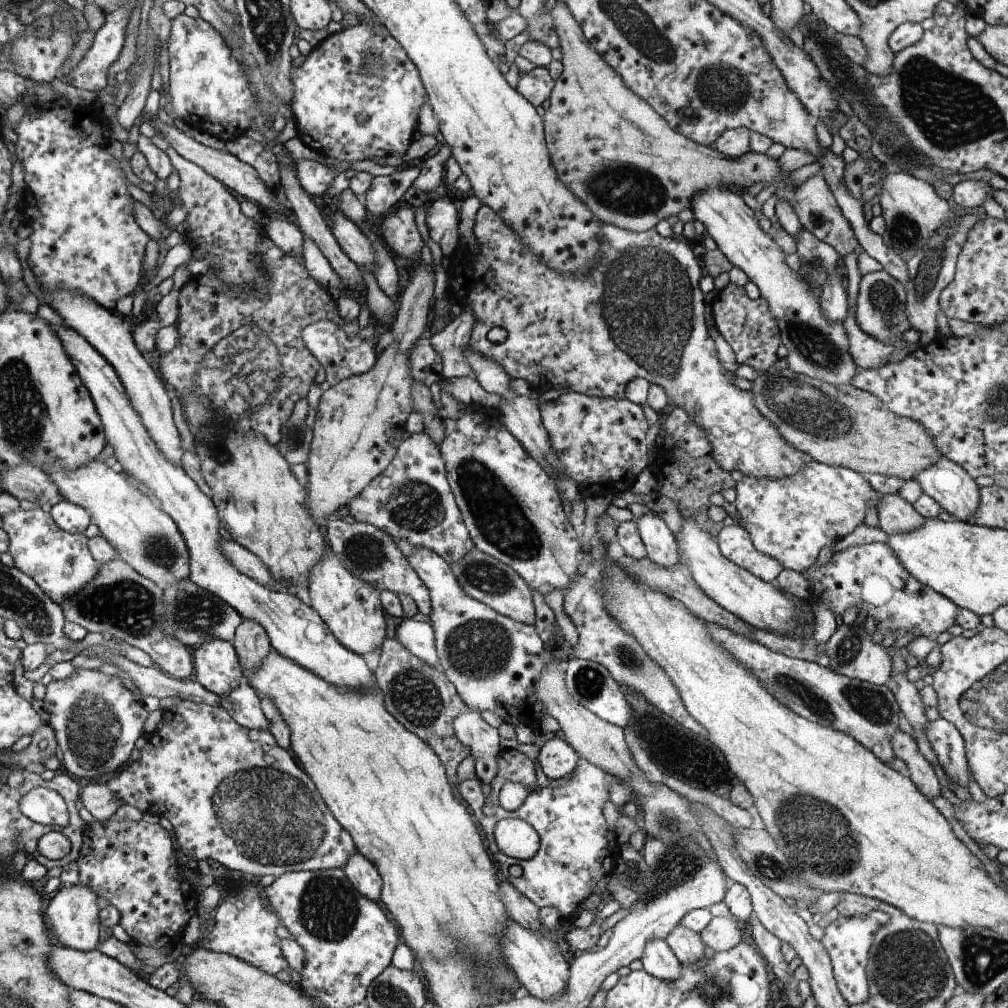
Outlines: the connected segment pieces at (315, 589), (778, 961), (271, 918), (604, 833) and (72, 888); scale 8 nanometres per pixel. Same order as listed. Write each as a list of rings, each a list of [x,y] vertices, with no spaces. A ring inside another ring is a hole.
[[[332,552],[314,565],[309,574],[310,604],[327,622],[337,639],[359,655],[376,650],[386,636],[386,620],[378,593],[368,582],[352,574]]]
[[[756,913],[751,914],[748,922],[752,925],[752,938],[756,946],[762,951],[762,956],[766,958],[774,974],[786,986],[789,983],[788,962],[782,956],[781,940],[765,928]]]
[[[250,884],[250,887],[244,888],[240,898],[245,904],[243,910],[239,910],[231,899],[220,903],[215,908],[211,919],[214,928],[206,938],[200,939],[199,945],[217,953],[234,955],[269,975],[278,974],[280,970],[287,970],[289,961],[282,954],[281,938],[277,935],[281,922],[270,906],[265,905],[262,889]]]
[[[505,747],[500,758],[498,778],[491,784],[492,792],[489,797],[482,793],[482,782],[478,778],[462,781],[458,787],[462,798],[478,817],[487,845],[501,866],[503,880],[514,885],[516,890],[527,896],[539,909],[543,906],[557,908],[564,922],[578,916],[578,906],[590,894],[590,882],[600,880],[602,875],[613,874],[620,856],[617,836],[614,830],[610,830],[604,815],[605,802],[610,801],[608,787],[618,782],[617,778],[586,759],[578,763],[578,770],[574,771],[571,778],[570,783],[564,787],[538,788],[534,762],[518,749]],[[509,780],[530,788],[530,793],[521,806],[513,811],[505,810],[498,801],[500,788]],[[488,801],[492,802],[495,808],[491,817],[483,813],[484,805]],[[517,816],[530,823],[539,834],[538,852],[528,860],[515,859],[502,852],[493,835],[497,822]],[[513,864],[518,864],[523,869],[521,877],[515,878],[510,874],[508,868]]]
[[[82,883],[66,885],[58,889],[46,909],[47,921],[53,930],[55,940],[62,947],[70,947],[79,951],[93,951],[100,942],[100,908],[98,908],[99,894]]]

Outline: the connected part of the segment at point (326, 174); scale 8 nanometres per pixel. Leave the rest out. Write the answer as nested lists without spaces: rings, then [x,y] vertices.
[[[297,160],[297,178],[308,194],[320,199],[332,186],[337,174],[324,163],[309,160]]]

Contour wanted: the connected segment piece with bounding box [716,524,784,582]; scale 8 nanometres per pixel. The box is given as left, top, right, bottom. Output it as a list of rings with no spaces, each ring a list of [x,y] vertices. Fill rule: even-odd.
[[[724,526],[717,534],[716,541],[726,558],[754,573],[764,582],[772,582],[784,570],[782,562],[777,558],[757,549],[751,534],[743,526]]]

